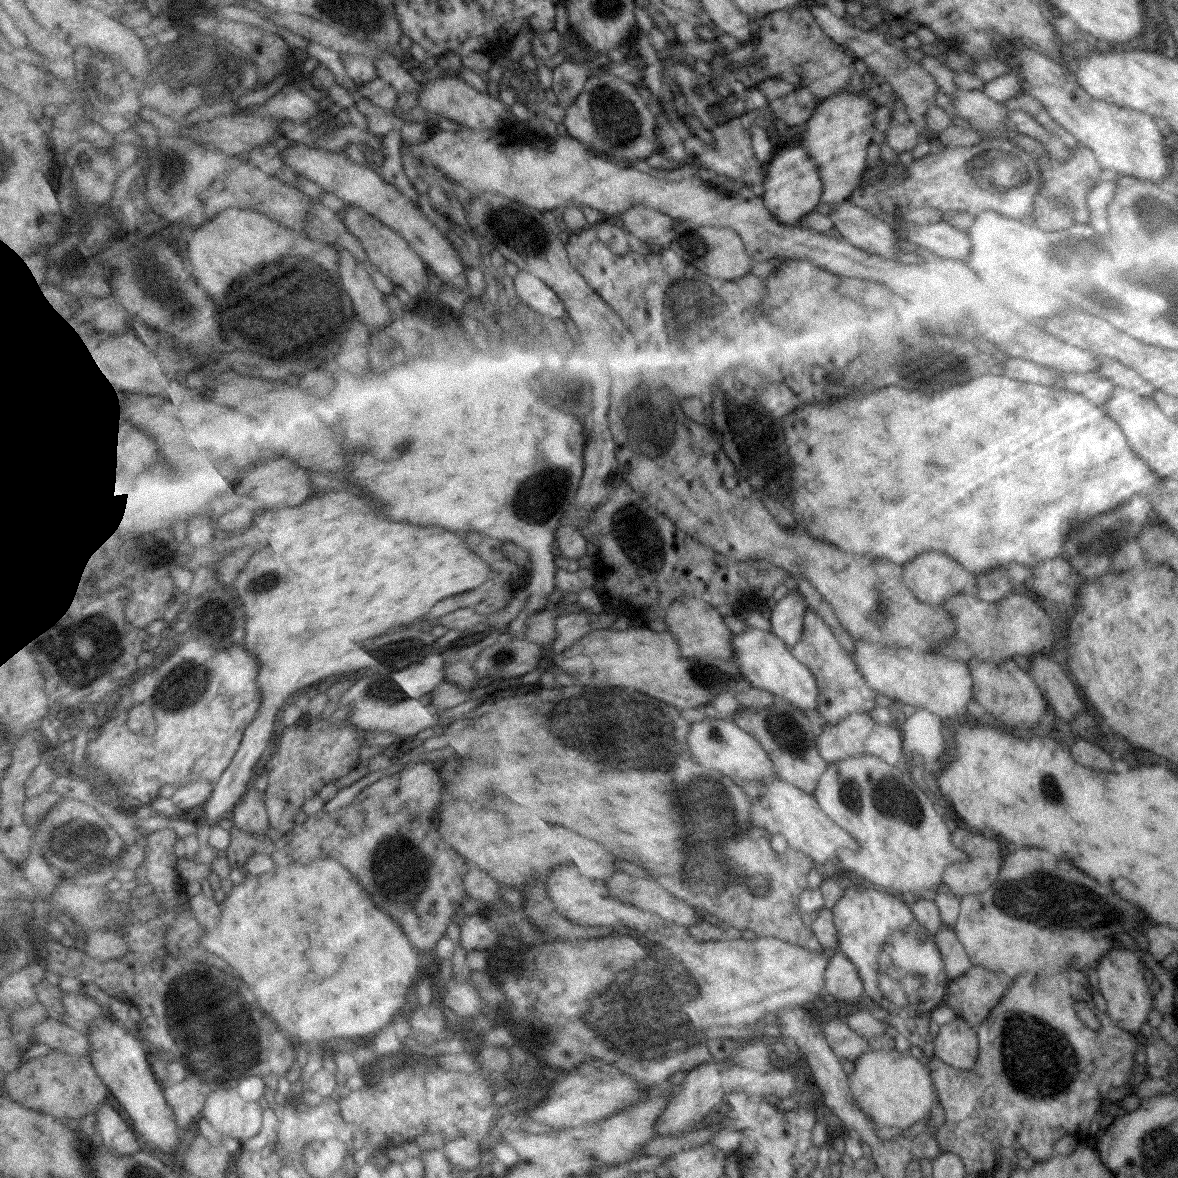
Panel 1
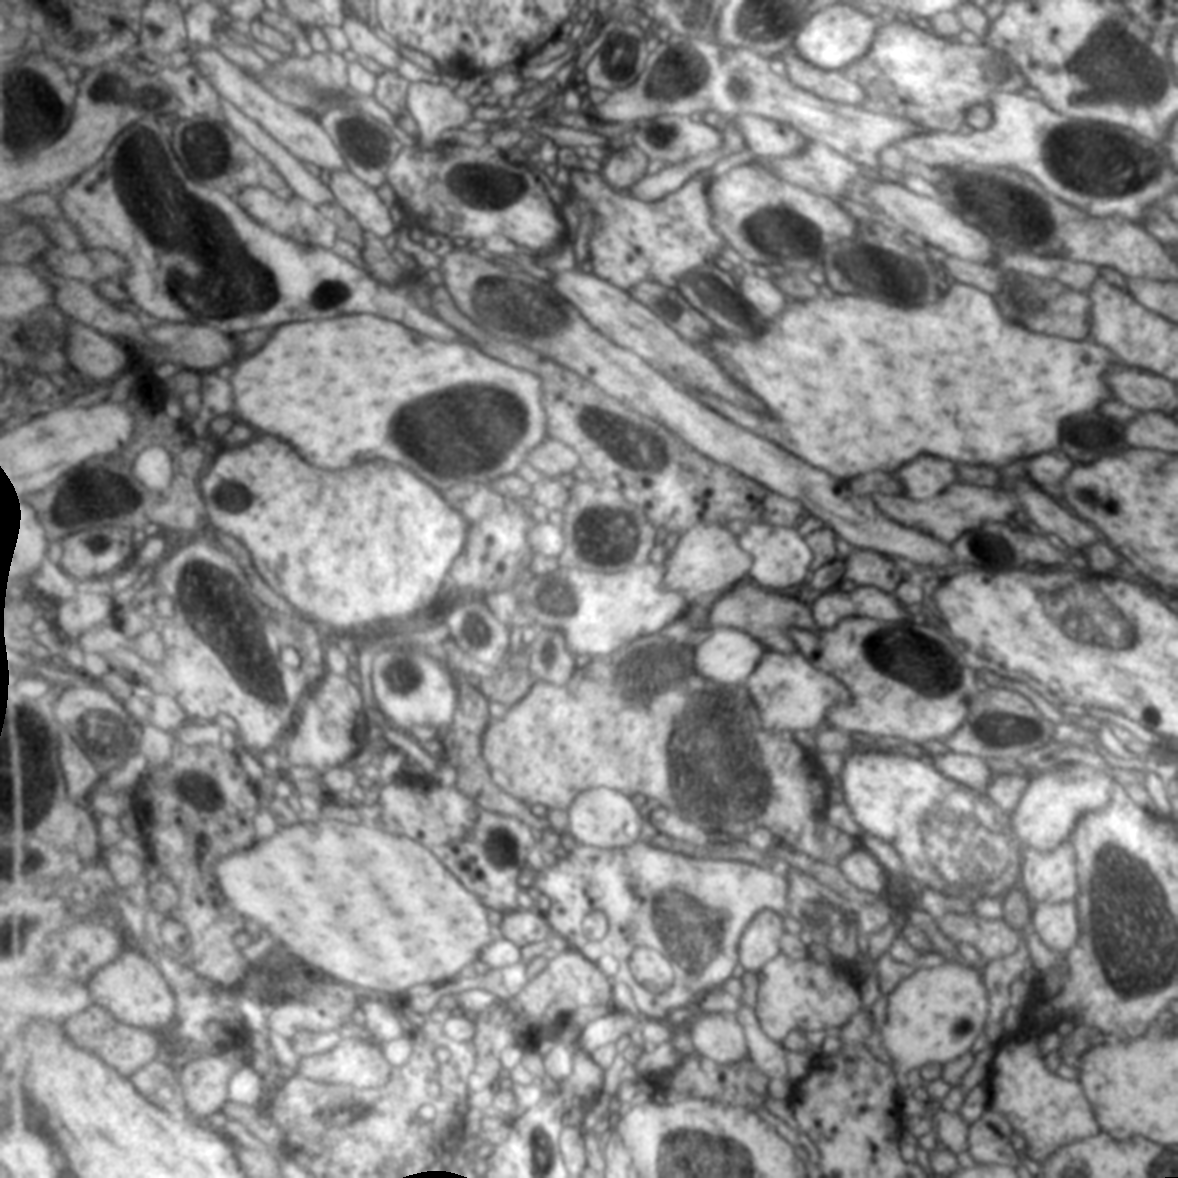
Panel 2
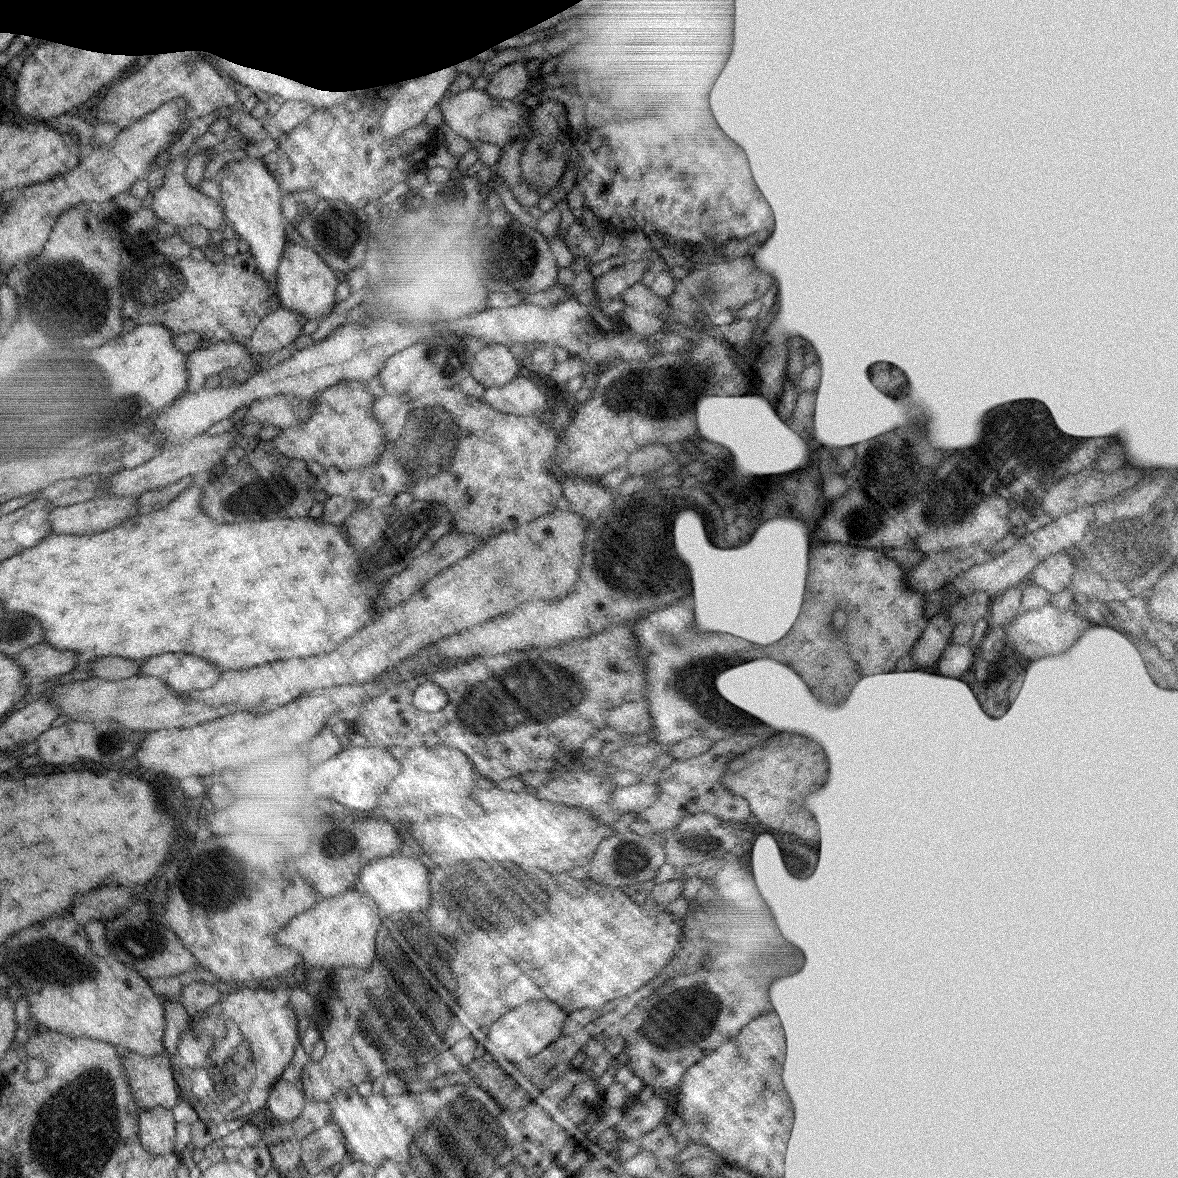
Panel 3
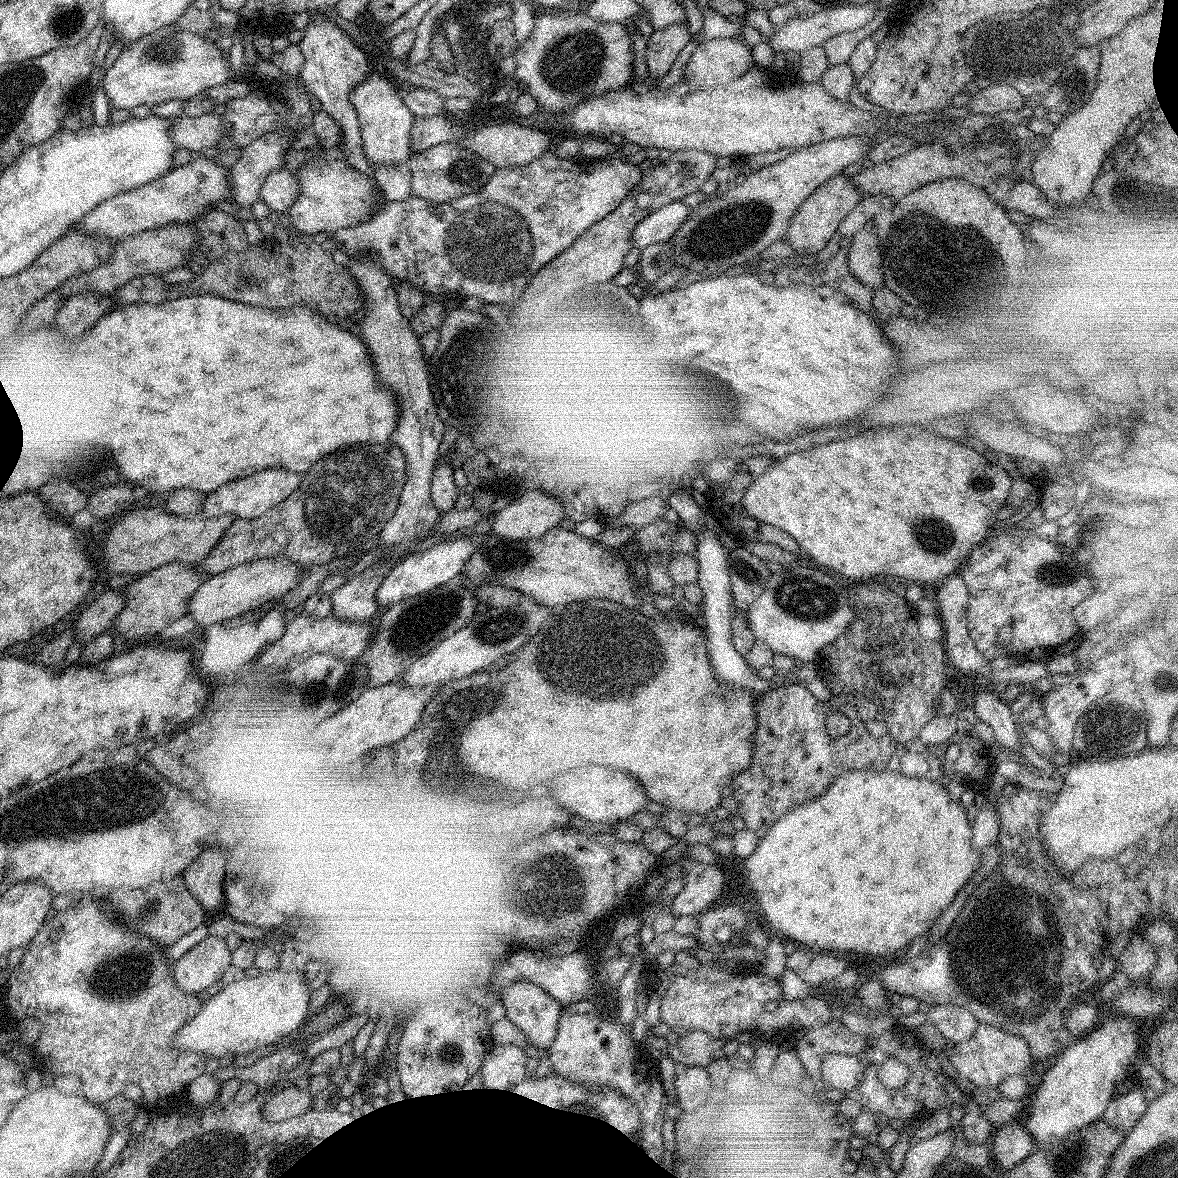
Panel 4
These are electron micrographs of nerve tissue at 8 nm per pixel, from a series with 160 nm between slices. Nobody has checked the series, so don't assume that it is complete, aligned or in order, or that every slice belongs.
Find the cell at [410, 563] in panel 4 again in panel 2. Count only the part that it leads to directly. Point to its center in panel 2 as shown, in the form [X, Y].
[783, 561]

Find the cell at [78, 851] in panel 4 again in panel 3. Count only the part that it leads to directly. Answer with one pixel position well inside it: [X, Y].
[71, 989]

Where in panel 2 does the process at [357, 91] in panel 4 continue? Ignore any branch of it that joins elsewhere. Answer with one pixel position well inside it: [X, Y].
[839, 33]

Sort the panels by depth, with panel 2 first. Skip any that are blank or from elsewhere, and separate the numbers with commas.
2, 3, 1, 4

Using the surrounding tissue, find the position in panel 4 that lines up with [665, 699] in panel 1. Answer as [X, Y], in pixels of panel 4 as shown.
[563, 598]

